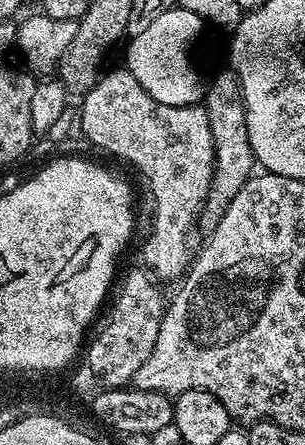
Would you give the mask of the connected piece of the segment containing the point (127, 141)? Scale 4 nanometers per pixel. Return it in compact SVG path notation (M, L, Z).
M128 70L120 71L106 71L97 85L80 97L79 132L90 145L134 164L145 175L145 184L153 199L153 225L141 248L145 255L144 267L157 278L179 278L186 273L194 255L192 234L199 228L203 201L213 181L209 115L201 106L188 104L180 108L155 102Z

